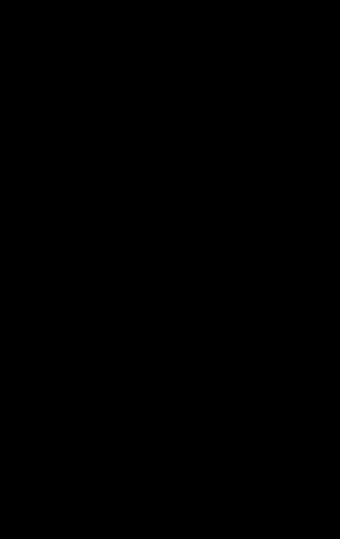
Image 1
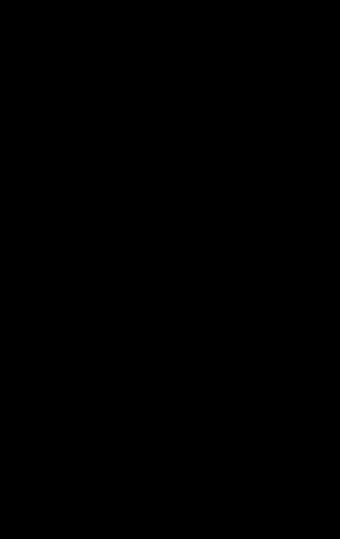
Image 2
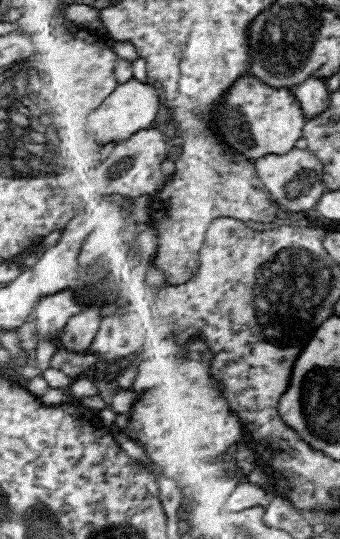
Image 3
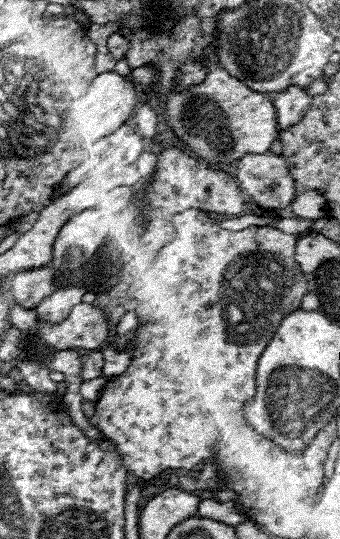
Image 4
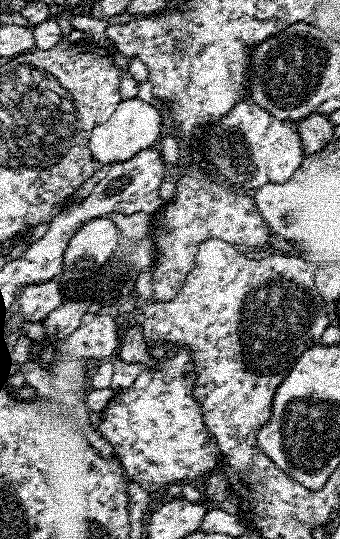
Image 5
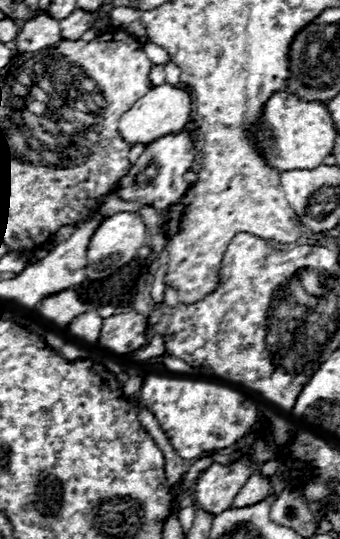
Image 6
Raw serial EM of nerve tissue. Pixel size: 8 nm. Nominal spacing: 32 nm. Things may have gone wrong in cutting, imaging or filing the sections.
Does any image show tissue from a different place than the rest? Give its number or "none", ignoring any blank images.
none

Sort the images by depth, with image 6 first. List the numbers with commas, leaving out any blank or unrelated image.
6, 3, 5, 4

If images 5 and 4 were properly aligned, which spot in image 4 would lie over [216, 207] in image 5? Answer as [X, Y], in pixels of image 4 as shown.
[194, 178]

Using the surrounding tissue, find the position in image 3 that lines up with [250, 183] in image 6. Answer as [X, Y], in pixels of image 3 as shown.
[224, 170]

